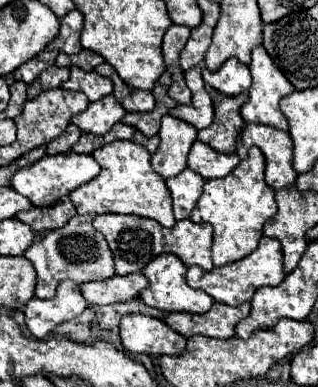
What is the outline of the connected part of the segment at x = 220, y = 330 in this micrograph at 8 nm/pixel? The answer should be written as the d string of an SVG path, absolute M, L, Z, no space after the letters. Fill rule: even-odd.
M214 303L212 309L204 315L168 313L168 317L164 321L166 321L166 325L170 325L174 331L182 333L184 337L206 335L206 337L230 339L230 337L234 337L236 323L240 319L248 317L248 313L250 313L250 303L244 303L242 309Z

